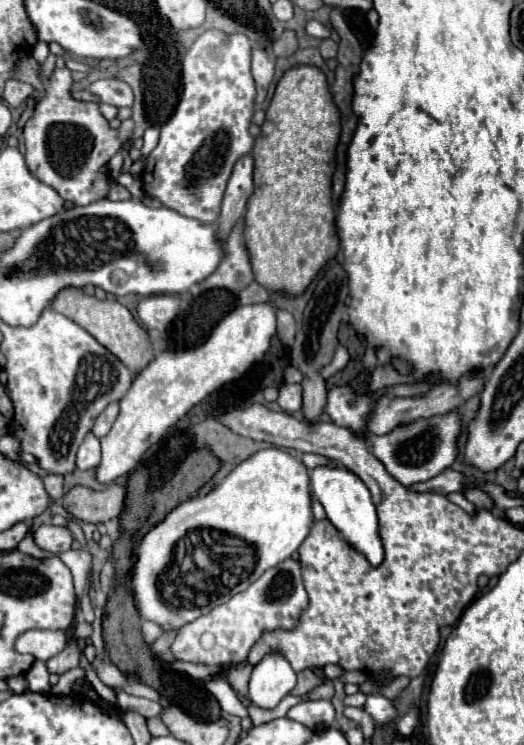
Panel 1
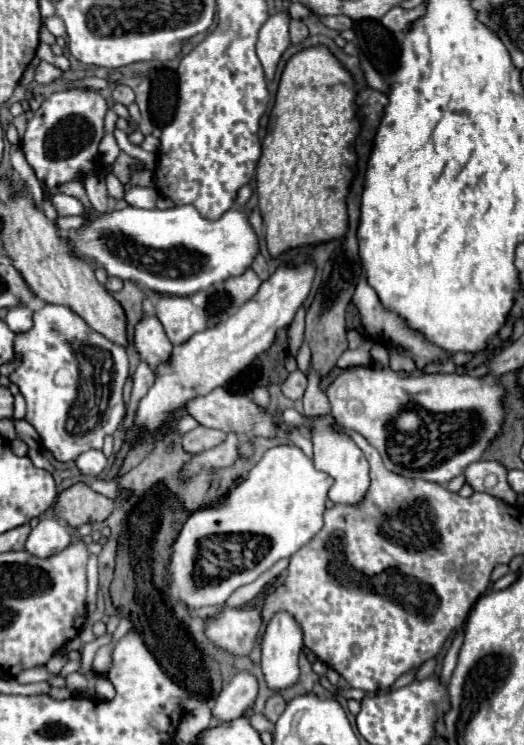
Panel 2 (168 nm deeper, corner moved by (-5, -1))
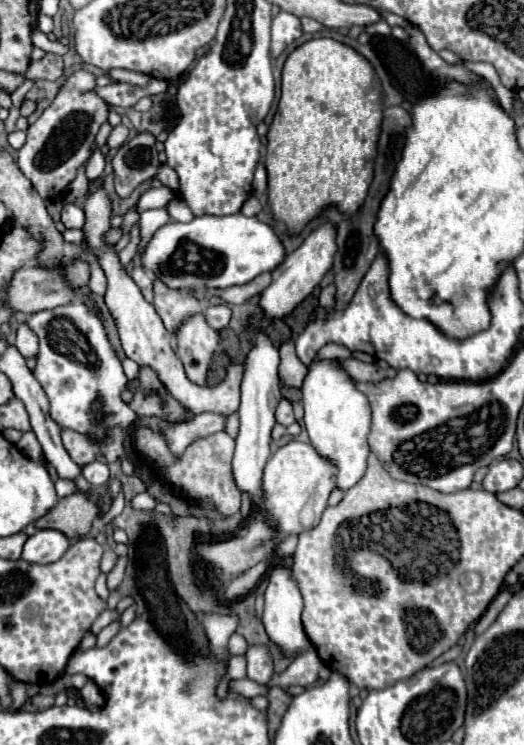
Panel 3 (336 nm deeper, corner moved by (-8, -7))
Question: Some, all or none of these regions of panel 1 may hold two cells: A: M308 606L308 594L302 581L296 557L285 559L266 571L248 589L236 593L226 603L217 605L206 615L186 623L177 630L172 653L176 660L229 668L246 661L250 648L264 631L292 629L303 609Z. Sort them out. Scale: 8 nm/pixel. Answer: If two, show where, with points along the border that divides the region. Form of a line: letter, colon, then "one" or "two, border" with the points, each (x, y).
A: one

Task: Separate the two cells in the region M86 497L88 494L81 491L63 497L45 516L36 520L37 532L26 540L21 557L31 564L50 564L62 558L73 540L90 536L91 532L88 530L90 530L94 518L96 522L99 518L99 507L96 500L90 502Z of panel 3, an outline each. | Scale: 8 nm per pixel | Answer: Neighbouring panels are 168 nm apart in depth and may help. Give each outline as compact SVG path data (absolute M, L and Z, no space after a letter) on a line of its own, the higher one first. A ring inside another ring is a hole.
M78 491L75 494L58 500L45 516L36 520L37 530L58 530L69 541L90 536L92 522L99 518L99 507L96 500L90 502L88 494Z
M37 530L26 540L21 557L31 564L50 564L60 560L71 543L58 530Z

